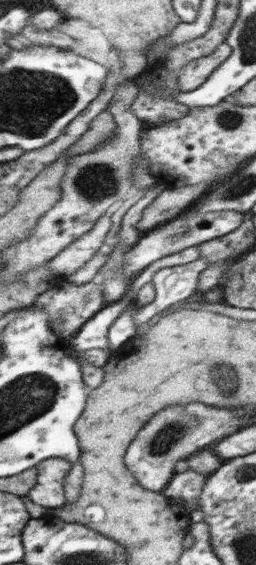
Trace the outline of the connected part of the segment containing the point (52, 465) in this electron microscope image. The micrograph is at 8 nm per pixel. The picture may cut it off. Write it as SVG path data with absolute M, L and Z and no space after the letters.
M66 458L47 459L38 468L39 478L29 497L38 505L54 508L68 504L65 498L65 477L72 467Z

